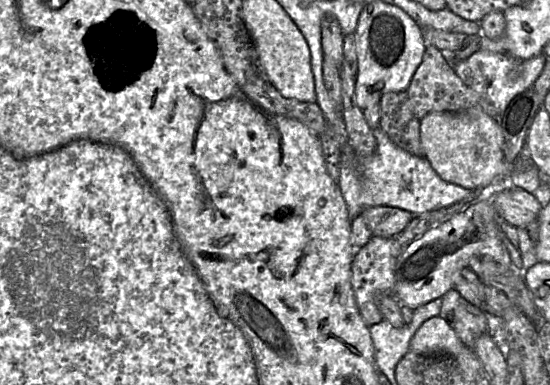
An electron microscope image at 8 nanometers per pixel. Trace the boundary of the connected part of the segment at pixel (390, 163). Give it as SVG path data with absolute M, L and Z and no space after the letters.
M380 127L373 129L373 134L377 141L376 151L372 156L360 158L359 173L354 165L342 164L340 161L338 185L346 202L350 220L367 206L392 206L419 215L469 201L475 196L474 190L444 181L425 157L415 156L401 149Z

